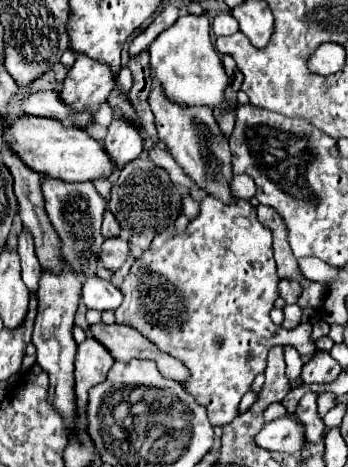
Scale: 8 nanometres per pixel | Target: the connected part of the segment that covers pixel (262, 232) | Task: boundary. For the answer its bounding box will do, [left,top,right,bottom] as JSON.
[114,194,316,426]

